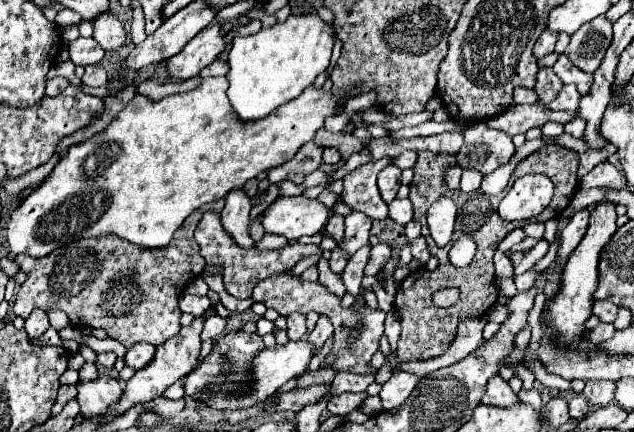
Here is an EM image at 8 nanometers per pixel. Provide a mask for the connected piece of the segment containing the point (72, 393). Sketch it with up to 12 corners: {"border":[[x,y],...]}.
{"border":[[76,384],[58,389],[52,416],[57,415],[68,401],[76,398]]}

